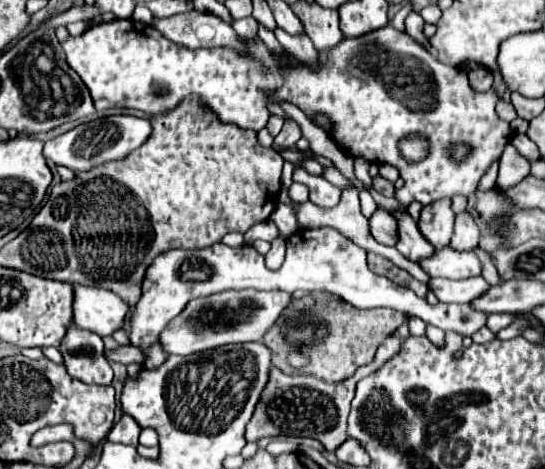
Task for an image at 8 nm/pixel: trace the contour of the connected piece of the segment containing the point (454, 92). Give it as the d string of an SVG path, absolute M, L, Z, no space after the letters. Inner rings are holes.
M113 20L89 28L79 38L71 36L67 42L61 42L61 46L67 54L69 66L89 86L97 110L133 108L153 116L169 108L175 108L175 104L179 104L181 100L197 94L209 108L213 108L213 112L219 116L221 122L233 122L239 128L251 128L251 130L261 130L267 124L269 120L269 110L265 106L267 102L289 100L295 106L299 106L309 118L313 116L313 112L329 114L329 118L335 124L333 138L349 156L353 158L361 156L369 162L393 164L399 168L405 186L396 190L395 198L405 208L411 202L421 202L425 206L445 196L473 192L477 188L479 178L487 172L487 168L493 162L501 158L503 148L509 142L511 136L509 122L503 122L495 114L495 104L499 100L497 94L493 90L475 92L473 88L469 88L467 72L463 68L441 64L433 56L433 52L421 48L407 34L397 32L393 26L383 26L359 38L345 38L333 52L329 52L329 56L319 54L319 60L323 62L319 66L319 72L311 72L307 66L301 66L293 56L287 56L291 68L281 68L279 58L273 56L259 38L255 42L247 42L247 40L243 42L249 50L247 56L239 56L231 48L189 50L185 46L167 40L147 24L135 20ZM409 134L419 134L429 144L427 156L419 162L409 162L399 150L401 138ZM453 142L465 142L471 144L473 148L471 156L461 164L453 162L453 158L447 156L449 154L447 148Z

